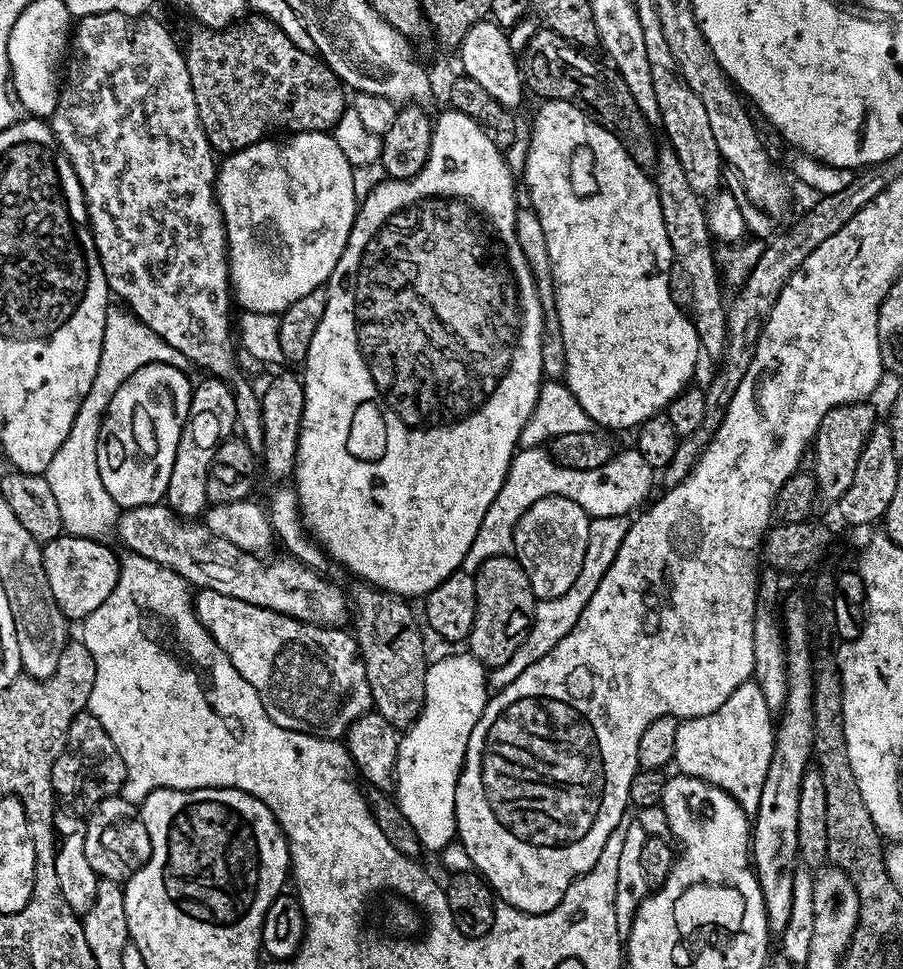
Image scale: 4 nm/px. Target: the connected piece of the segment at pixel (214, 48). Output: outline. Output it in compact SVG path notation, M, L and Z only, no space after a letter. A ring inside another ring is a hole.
M252 14L227 28L197 27L197 32L186 44L186 59L190 70L190 82L194 90L194 98L198 102L198 114L204 127L206 138L212 143L213 149L220 154L231 154L238 148L245 148L251 144L257 144L260 140L267 140L273 134L295 134L297 132L328 132L335 128L338 118L343 114L346 107L346 96L344 100L345 85L340 83L339 78L332 73L332 69L324 63L323 59L315 51L307 52L298 47L276 23L259 14Z

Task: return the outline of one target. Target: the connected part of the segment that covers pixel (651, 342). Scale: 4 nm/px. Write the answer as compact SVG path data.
M544 100L541 105L532 122L532 136L527 137L528 156L524 159L522 179L528 187L528 196L532 199L529 200L530 206L538 214L538 222L542 222L542 234L546 234L546 250L550 254L558 322L562 330L562 346L566 346L566 366L562 369L562 376L582 410L586 410L586 414L592 419L593 425L604 430L635 430L651 416L661 415L667 409L668 403L693 383L692 375L696 372L696 363L702 360L696 325L690 319L689 313L684 313L676 305L672 288L668 285L668 275L671 274L672 268L674 272L674 257L670 238L666 238L666 226L662 222L662 206L658 202L653 177L645 169L638 167L630 158L630 154L626 154L622 142L618 142L614 134L610 134L602 125L596 123L583 107L572 104L569 100Z

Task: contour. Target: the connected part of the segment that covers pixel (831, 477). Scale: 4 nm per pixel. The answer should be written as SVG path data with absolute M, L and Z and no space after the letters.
M857 402L838 406L827 412L818 426L816 438L810 445L810 456L816 459L816 494L821 505L839 505L842 494L846 494L846 490L850 490L850 482L854 482L854 469L858 466L862 446L866 446L866 438L878 423L876 412L870 405Z

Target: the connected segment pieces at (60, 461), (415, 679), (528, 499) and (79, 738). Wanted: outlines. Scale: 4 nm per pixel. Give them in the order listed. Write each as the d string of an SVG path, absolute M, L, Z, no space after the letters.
M144 328L139 336L136 332L128 332L116 348L112 348L112 336L105 334L102 338L102 350L106 355L98 358L98 366L112 380L104 380L105 373L98 371L94 374L94 383L86 394L86 398L80 404L78 414L74 418L74 426L70 426L70 434L66 434L66 442L54 454L46 473L50 482L50 490L54 493L54 499L58 501L58 511L62 514L64 532L70 536L86 536L89 538L104 538L108 527L115 525L118 520L118 509L114 498L106 494L106 486L102 486L102 474L98 474L98 442L100 441L100 427L104 416L108 413L110 402L114 394L118 394L120 381L130 378L142 366L147 364L172 365L176 369L187 371L191 362L162 338L154 334L154 330Z
M356 582L356 585L353 586L352 592L350 588L350 608L354 613L354 624L356 620L356 628L354 627L354 635L358 646L360 647L360 656L364 659L364 665L366 666L366 678L370 682L370 694L372 695L372 708L375 712L380 714L383 718L386 718L387 722L393 724L397 730L407 730L416 719L419 717L420 711L424 708L424 699L426 698L426 682L428 665L430 663L429 657L424 657L424 636L420 633L420 624L421 621L418 619L416 621L416 616L412 613L412 608L407 599L403 596L395 596L392 592L386 591L384 588L377 588L374 584L366 584L363 582Z
M543 447L520 448L513 455L506 478L502 482L502 490L498 490L494 502L490 502L490 510L486 510L486 518L482 518L478 534L474 534L474 542L462 565L463 571L475 573L490 558L509 555L513 551L512 539L518 518L522 518L522 514L526 514L526 510L530 510L530 506L538 502L538 498L565 496L578 502L578 506L582 506L582 510L586 510L590 518L627 517L628 512L635 513L649 499L652 476L653 468L635 450L617 451L611 462L594 470L570 470L556 463Z
M87 710L79 712L70 722L70 730L66 734L66 746L52 767L52 790L61 801L64 800L69 809L93 809L103 799L117 795L128 779L126 766L122 762L122 754L114 746L110 734L102 730L102 722L94 718Z

